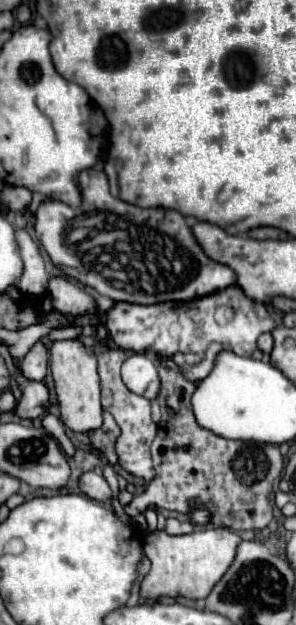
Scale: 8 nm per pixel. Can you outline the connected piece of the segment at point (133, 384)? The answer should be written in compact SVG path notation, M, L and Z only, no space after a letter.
M131 354L123 362L121 378L131 392L135 392L143 398L153 400L159 394L157 364L149 354Z

